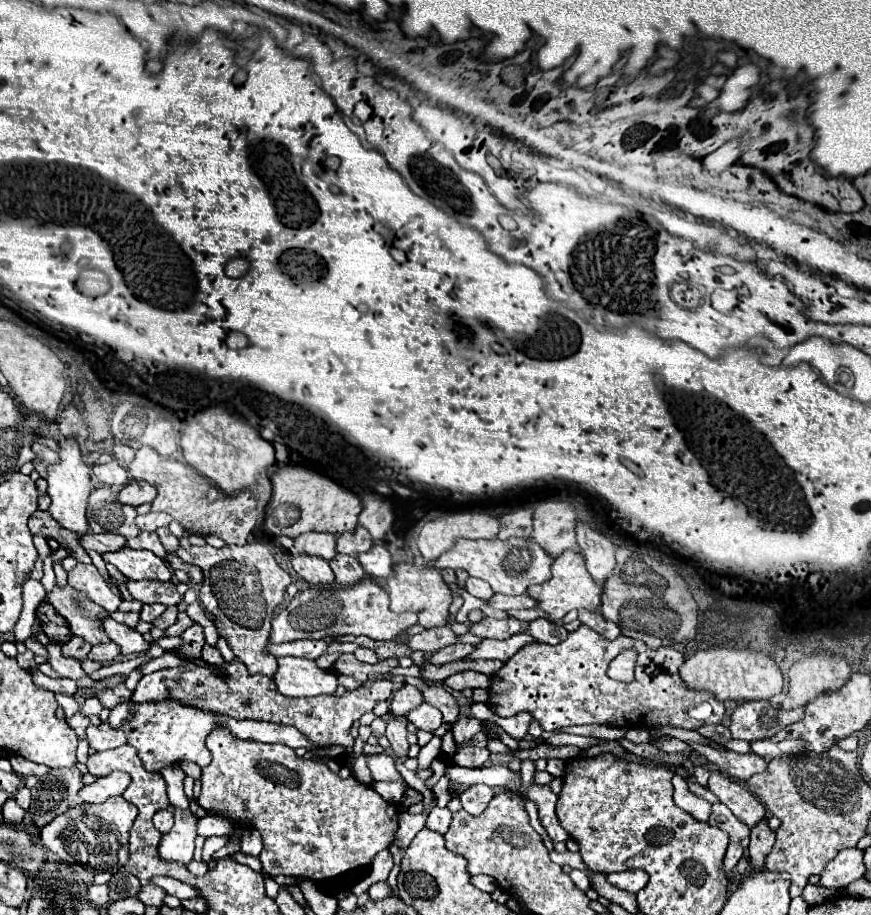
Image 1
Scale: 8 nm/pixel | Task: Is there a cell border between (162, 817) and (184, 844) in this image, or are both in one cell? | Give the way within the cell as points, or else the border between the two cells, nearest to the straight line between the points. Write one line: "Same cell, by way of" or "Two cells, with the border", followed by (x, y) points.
Two cells, with the border (162, 835), (169, 833), (169, 830), (172, 829), (175, 812), (177, 811), (177, 809)

